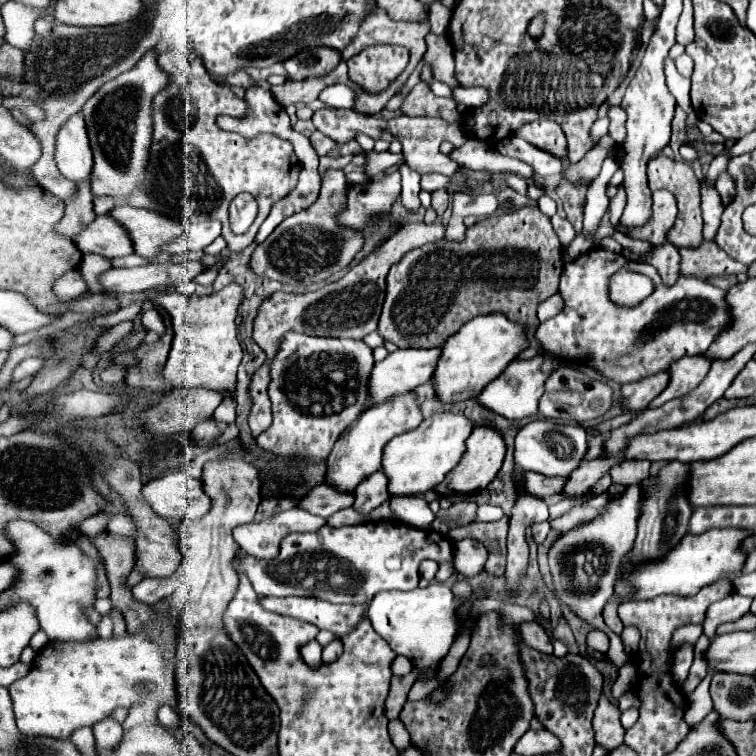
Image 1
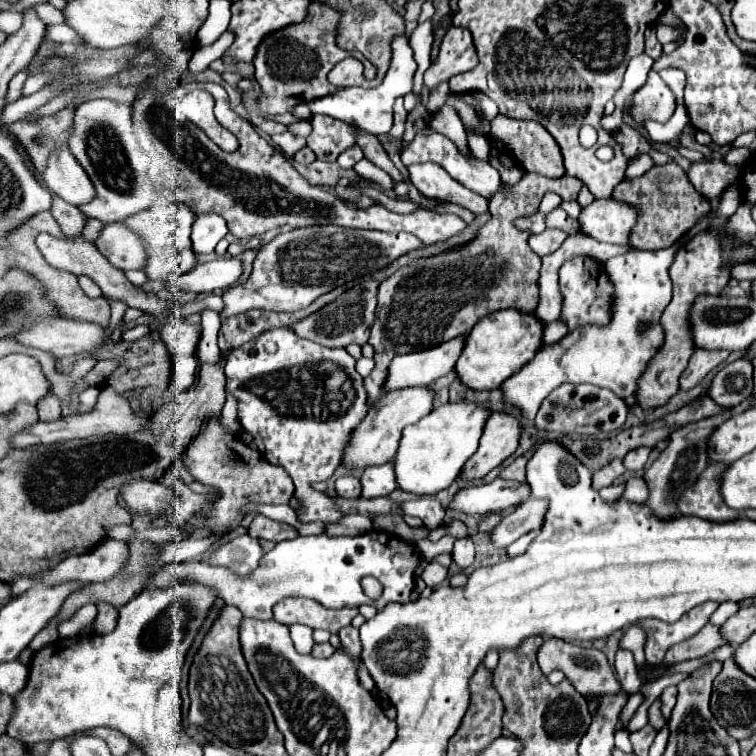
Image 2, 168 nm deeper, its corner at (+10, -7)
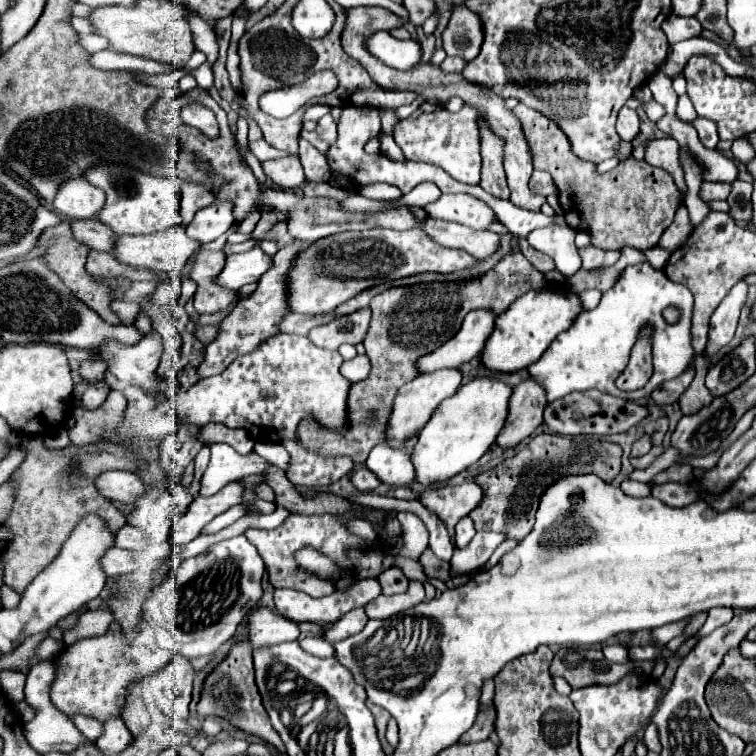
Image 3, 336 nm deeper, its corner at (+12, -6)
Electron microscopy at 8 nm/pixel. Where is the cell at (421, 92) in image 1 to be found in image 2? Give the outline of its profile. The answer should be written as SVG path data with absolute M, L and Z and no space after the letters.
M450 27L440 43L436 61L424 73L424 85L436 89L442 81L448 81L456 73L464 73L478 65L478 57L472 45L472 35L468 29Z

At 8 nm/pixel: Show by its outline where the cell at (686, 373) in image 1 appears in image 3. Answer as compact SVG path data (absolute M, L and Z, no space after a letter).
M740 280L728 292L728 296L720 302L720 306L714 310L712 320L710 320L708 346L706 346L706 352L710 356L714 356L722 346L726 346L732 340L742 306L746 302L746 294L748 294L748 284L744 280Z

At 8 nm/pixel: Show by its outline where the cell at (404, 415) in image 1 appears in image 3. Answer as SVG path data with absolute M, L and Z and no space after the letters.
M442 368L436 372L418 374L412 382L404 384L398 390L398 396L394 400L394 410L392 410L392 416L388 420L388 430L386 430L388 444L394 448L400 448L408 436L414 436L416 430L424 428L424 424L432 418L432 412L440 406L440 402L456 394L460 382L462 382L462 372L458 368Z

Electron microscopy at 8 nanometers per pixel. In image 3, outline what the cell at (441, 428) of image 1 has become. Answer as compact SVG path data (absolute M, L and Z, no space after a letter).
M480 376L462 384L452 398L444 400L432 414L430 422L418 432L418 444L412 454L416 480L420 484L446 482L480 460L496 444L500 428L504 428L510 396L512 388L508 384Z

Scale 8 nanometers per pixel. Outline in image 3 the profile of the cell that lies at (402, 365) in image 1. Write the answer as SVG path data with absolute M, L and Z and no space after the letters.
M472 310L466 314L460 332L448 340L448 344L440 346L436 352L422 356L418 362L420 372L434 372L440 368L460 368L464 362L470 362L478 356L492 334L496 322L494 312Z

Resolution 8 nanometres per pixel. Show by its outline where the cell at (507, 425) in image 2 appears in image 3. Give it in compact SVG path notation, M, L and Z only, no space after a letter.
M528 378L514 388L510 398L510 412L506 426L498 436L498 444L514 448L520 440L528 438L544 420L544 408L548 406L542 384Z

